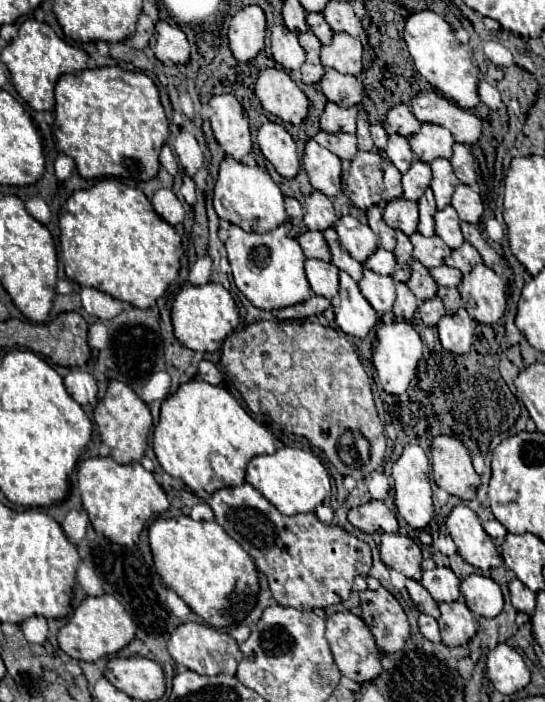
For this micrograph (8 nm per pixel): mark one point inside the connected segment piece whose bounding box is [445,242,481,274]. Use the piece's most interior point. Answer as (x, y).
(464, 258)

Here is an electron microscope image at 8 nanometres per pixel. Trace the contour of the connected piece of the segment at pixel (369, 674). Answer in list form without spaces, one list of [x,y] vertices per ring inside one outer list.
[[[349,610],[335,612],[327,618],[327,640],[329,640],[329,646],[331,646],[331,652],[333,652],[333,658],[335,658],[339,672],[343,676],[351,678],[353,682],[357,682],[357,684],[373,682],[383,672],[379,646],[375,646],[375,638],[371,634],[371,628],[359,616],[351,614]]]

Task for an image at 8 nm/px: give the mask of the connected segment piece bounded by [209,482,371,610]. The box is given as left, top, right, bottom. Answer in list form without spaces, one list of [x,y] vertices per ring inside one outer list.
[[[251,484],[217,490],[209,506],[215,522],[235,538],[255,560],[257,570],[267,578],[271,596],[281,606],[295,610],[327,608],[345,602],[353,580],[371,570],[371,548],[341,526],[323,524],[315,512],[285,516]]]

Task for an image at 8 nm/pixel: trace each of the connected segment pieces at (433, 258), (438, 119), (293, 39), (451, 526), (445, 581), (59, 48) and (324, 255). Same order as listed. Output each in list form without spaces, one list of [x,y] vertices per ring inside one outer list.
[[[419,232],[411,234],[411,244],[413,244],[413,258],[419,260],[425,268],[435,268],[443,264],[445,256],[445,244],[439,236],[423,236]]]
[[[421,90],[411,102],[411,112],[419,122],[445,126],[455,142],[473,144],[481,136],[481,120],[471,110],[457,106],[435,90]]]
[[[273,26],[271,30],[271,50],[273,50],[273,60],[281,64],[285,70],[299,70],[301,64],[305,62],[305,50],[297,42],[297,36],[291,34],[285,26]]]
[[[459,504],[451,510],[447,516],[447,530],[451,532],[459,554],[471,566],[479,570],[491,570],[503,562],[493,540],[483,530],[481,520],[469,506]]]
[[[447,566],[425,570],[421,584],[435,598],[435,602],[453,602],[459,598],[459,578]]]
[[[25,20],[21,24],[17,38],[5,46],[1,60],[11,72],[11,80],[17,94],[37,112],[53,112],[53,90],[61,74],[81,72],[87,68],[87,54],[83,48],[63,42],[49,24],[37,20]]]
[[[305,232],[305,234],[299,234],[297,236],[297,242],[301,244],[303,252],[307,258],[319,258],[319,260],[331,260],[331,252],[329,252],[329,246],[323,238],[321,232]]]

